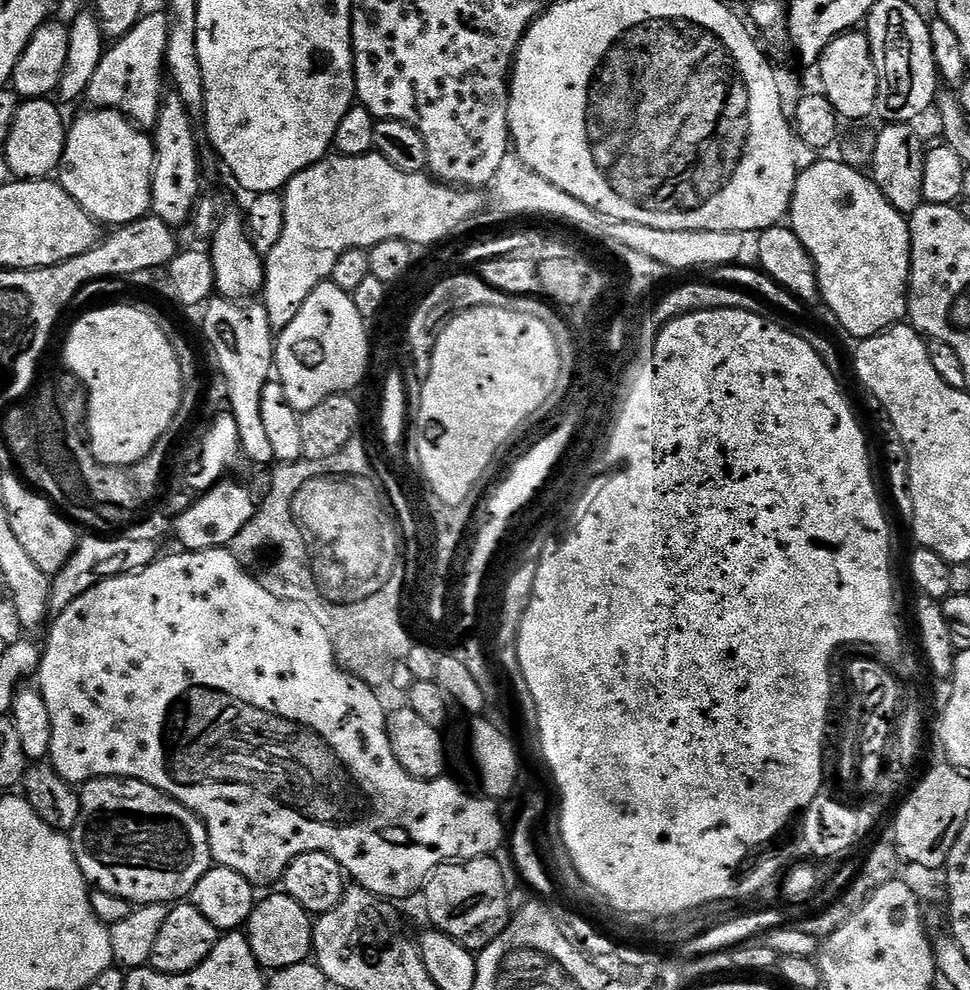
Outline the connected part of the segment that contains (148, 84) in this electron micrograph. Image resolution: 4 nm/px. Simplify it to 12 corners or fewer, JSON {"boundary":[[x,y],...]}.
{"boundary":[[145,14],[105,51],[86,100],[156,126],[170,20]]}

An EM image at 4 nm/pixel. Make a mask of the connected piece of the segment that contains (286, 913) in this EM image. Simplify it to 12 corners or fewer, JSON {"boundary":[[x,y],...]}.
{"boundary":[[276,890],[257,903],[246,935],[261,969],[313,955],[313,917]]}

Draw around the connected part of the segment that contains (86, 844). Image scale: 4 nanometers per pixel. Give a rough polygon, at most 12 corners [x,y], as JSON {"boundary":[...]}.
{"boundary":[[87,780],[70,839],[95,891],[187,901],[199,816],[141,780]]}

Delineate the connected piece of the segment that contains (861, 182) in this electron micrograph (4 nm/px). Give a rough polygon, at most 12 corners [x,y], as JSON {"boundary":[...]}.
{"boundary":[[839,159],[801,171],[790,227],[857,341],[908,315],[908,221]]}

